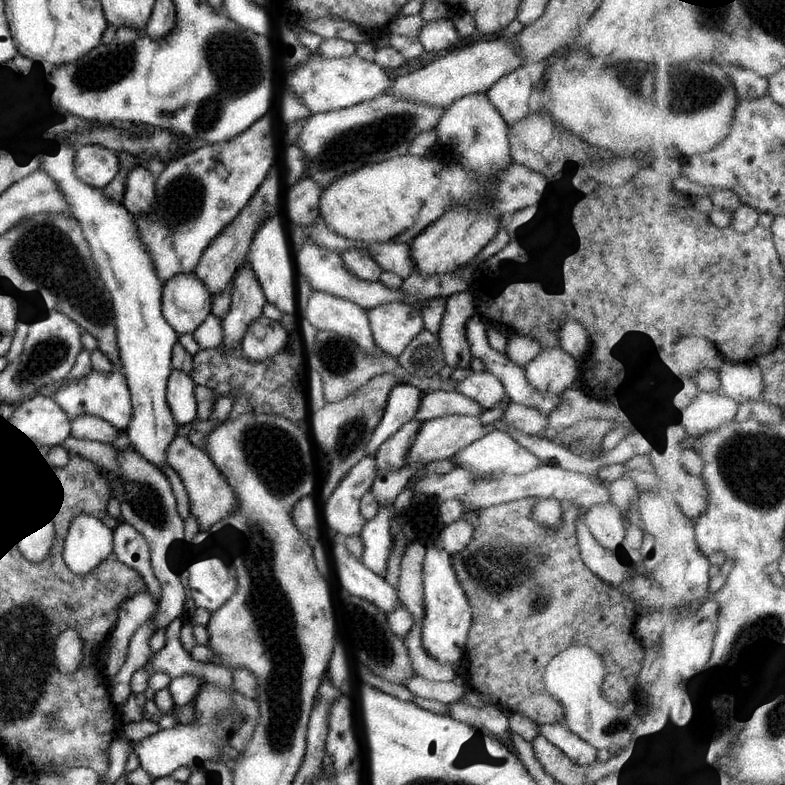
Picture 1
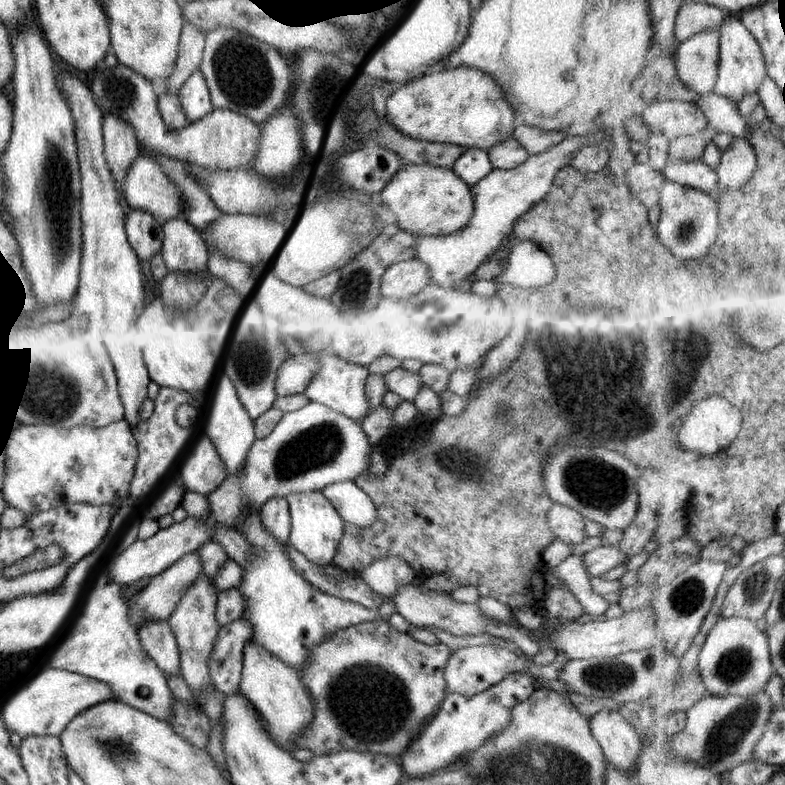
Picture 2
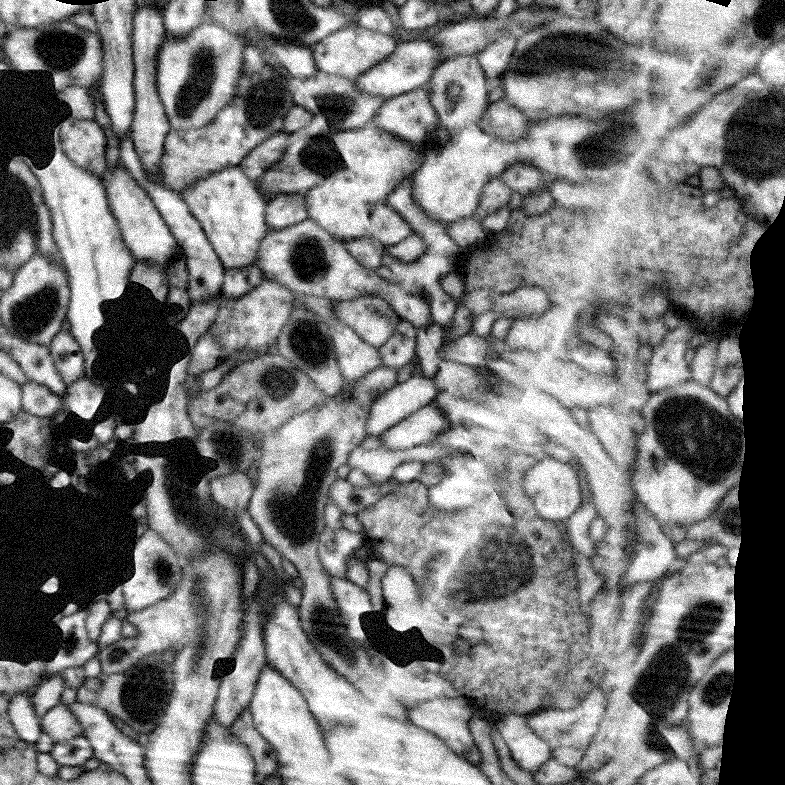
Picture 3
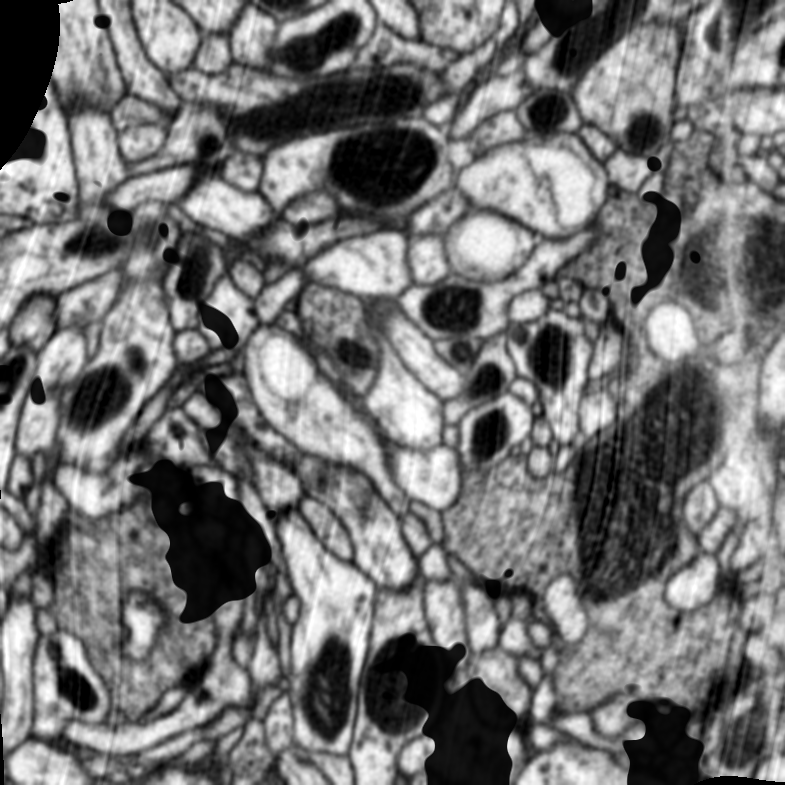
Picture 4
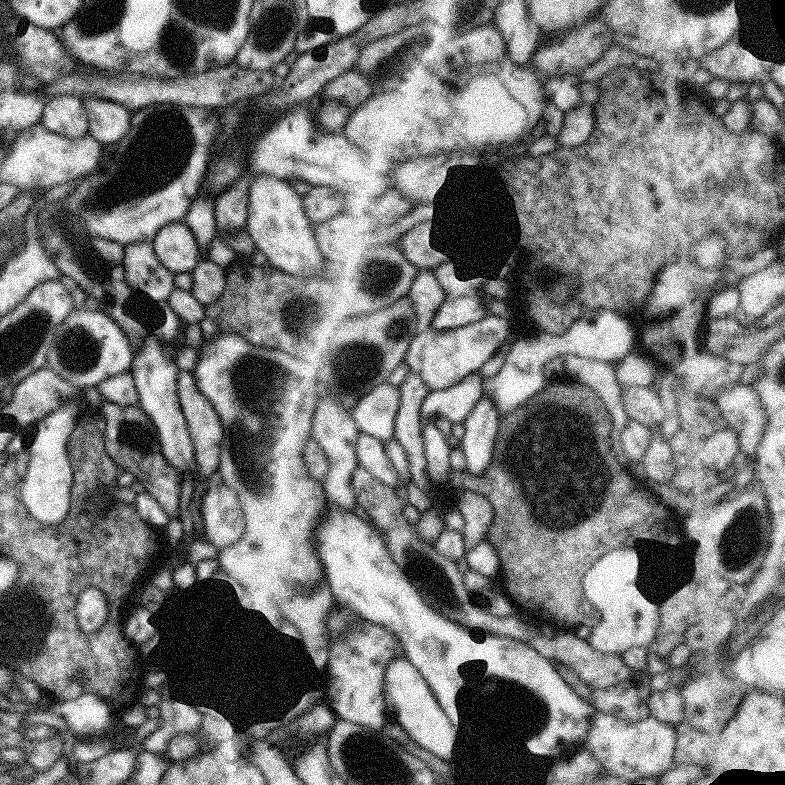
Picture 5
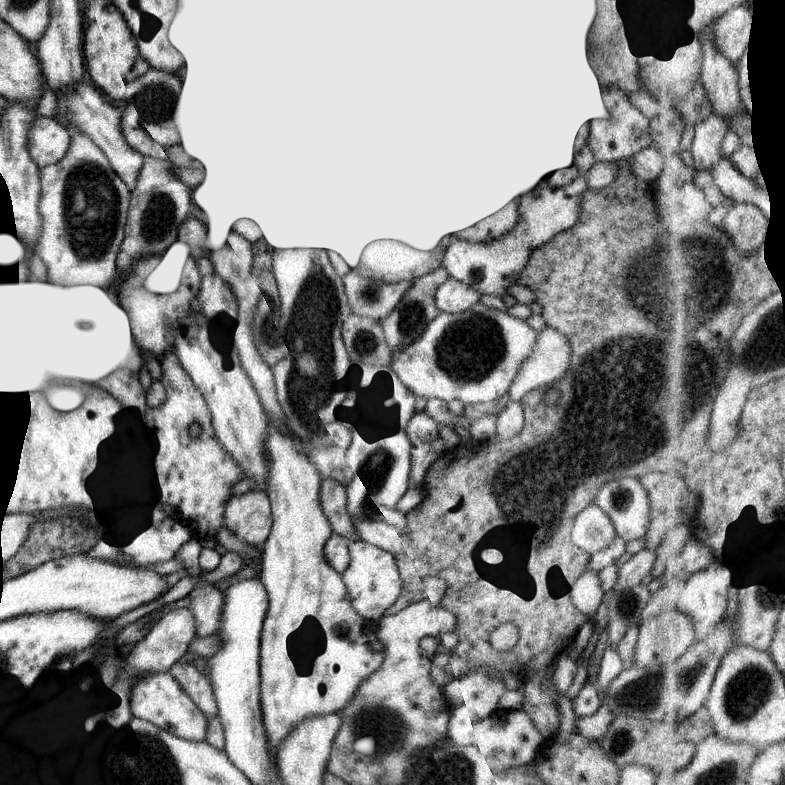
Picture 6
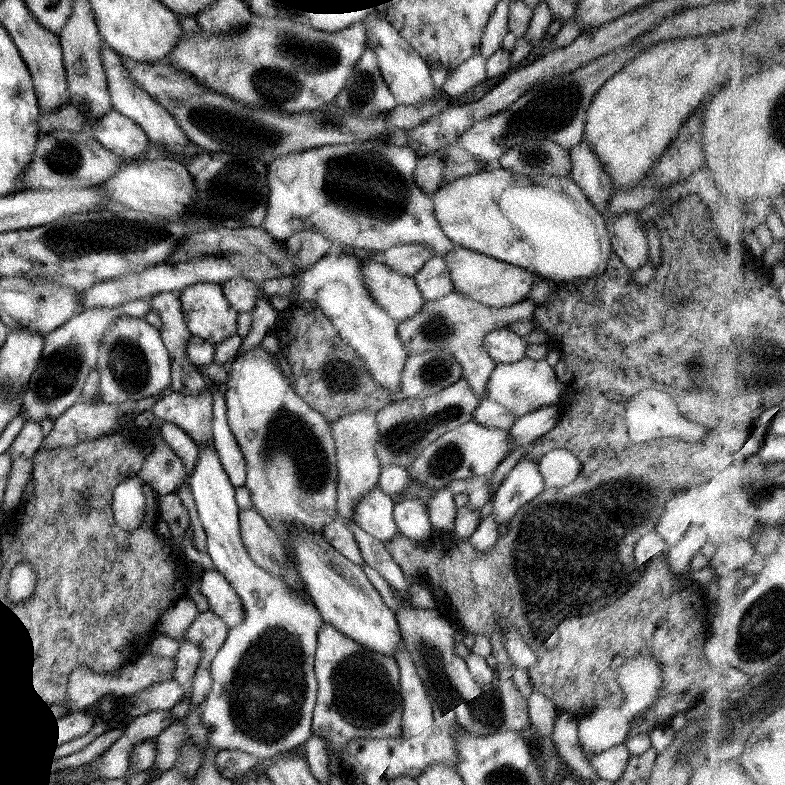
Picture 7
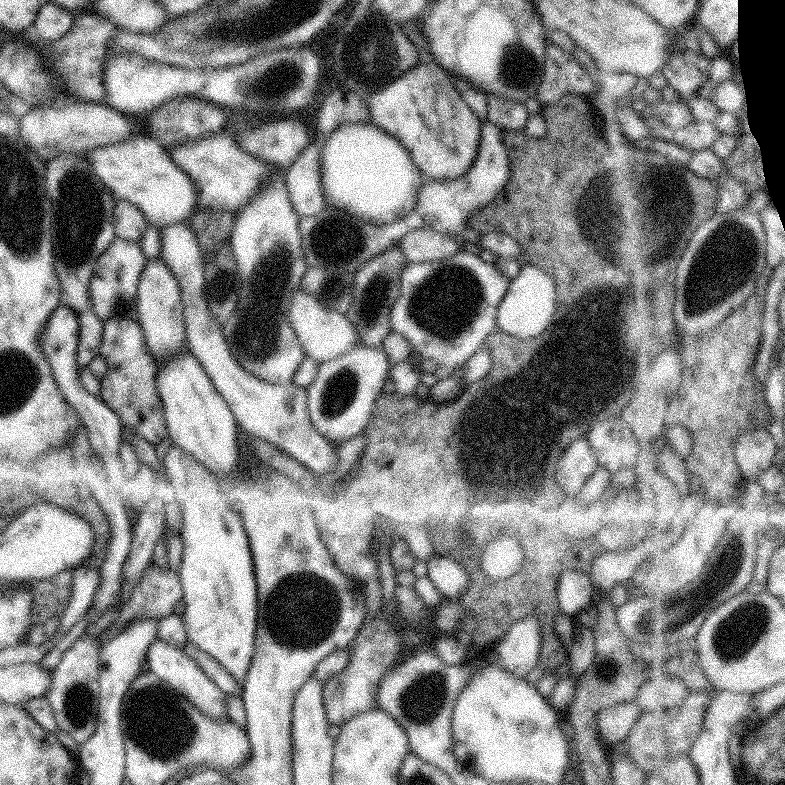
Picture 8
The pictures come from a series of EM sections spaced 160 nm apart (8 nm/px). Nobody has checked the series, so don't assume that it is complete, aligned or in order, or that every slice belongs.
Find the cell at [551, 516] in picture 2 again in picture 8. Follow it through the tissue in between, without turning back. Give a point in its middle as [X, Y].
[578, 461]

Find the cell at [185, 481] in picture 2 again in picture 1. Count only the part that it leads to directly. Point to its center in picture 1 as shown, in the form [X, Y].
[213, 580]

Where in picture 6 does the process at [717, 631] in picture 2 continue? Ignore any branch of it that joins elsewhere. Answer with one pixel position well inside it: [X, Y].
[751, 702]

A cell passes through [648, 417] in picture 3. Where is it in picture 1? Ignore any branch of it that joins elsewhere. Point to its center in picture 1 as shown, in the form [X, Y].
[752, 471]

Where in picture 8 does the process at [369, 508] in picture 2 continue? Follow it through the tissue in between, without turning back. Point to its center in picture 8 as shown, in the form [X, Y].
[275, 413]

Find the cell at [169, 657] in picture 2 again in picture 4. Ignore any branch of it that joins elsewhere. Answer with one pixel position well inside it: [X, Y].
[340, 772]

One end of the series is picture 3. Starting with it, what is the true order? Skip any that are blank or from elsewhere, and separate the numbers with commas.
3, 1, 5, 7, 4, 8, 6, 2

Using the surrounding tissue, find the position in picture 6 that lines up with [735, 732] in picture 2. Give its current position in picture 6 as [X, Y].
[746, 756]

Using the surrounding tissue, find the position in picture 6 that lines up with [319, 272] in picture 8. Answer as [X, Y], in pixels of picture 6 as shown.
[357, 321]

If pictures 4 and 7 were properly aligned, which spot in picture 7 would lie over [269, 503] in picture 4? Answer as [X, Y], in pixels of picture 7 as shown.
[212, 508]

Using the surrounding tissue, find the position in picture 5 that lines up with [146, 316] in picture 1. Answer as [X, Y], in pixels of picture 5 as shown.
[138, 262]

